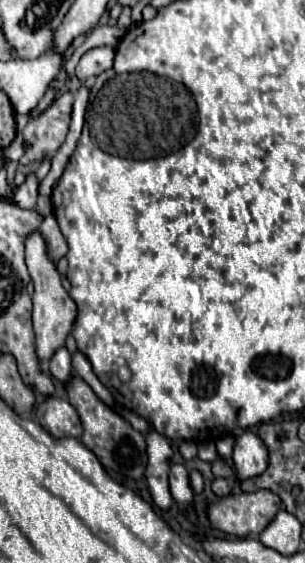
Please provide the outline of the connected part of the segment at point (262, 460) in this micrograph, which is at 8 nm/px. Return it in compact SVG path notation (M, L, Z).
M242 431L234 435L234 467L240 477L240 481L250 479L254 475L260 475L268 465L268 451L264 449L264 443L260 437L252 431Z

